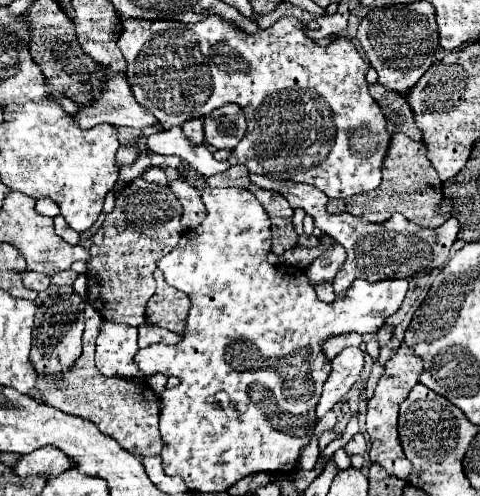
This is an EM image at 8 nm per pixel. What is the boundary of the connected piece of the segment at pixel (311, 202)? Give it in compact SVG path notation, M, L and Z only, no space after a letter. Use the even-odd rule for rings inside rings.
M250 173L250 181L256 183L258 187L282 193L288 199L292 209L298 209L298 207L304 209L310 217L314 217L318 229L334 237L346 249L346 261L332 281L336 295L342 295L352 285L354 279L366 279L366 281L380 281L380 279L390 279L390 277L418 279L420 275L426 275L432 269L442 267L460 231L460 223L456 217L446 219L446 223L436 229L424 229L414 223L408 223L406 217L402 215L392 215L392 219L388 219L386 223L366 223L350 213L332 215L326 211L328 197L312 185L294 183L294 181L274 181L268 177L258 177L254 173ZM428 247L432 249L430 265L428 265Z

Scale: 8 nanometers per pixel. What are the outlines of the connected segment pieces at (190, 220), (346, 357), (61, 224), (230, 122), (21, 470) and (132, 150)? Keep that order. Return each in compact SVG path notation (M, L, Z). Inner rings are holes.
M176 179L172 181L170 189L174 191L174 195L180 199L182 203L182 227L184 231L190 231L190 229L196 229L204 217L206 217L206 209L202 205L202 199L200 199L200 193L198 189L190 187L184 179Z
M348 347L332 359L330 375L324 383L324 391L316 405L318 419L324 417L324 413L330 411L336 403L342 401L342 397L362 375L362 369L364 369L364 353L358 347Z
M58 215L58 217L54 217L54 225L56 225L56 233L64 239L64 241L68 241L68 243L78 243L80 241L80 235Z
M222 105L204 119L204 141L214 149L232 149L246 133L246 119L238 105Z
M42 447L28 455L22 455L14 467L14 473L22 479L40 475L40 477L52 477L68 471L72 467L72 461L54 447Z
M122 145L118 149L118 153L116 153L116 165L118 165L118 169L122 169L126 165L134 165L134 161L138 159L138 155L140 155L138 145Z

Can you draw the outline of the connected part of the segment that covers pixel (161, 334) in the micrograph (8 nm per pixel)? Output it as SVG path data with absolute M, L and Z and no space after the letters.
M148 321L138 327L138 333L140 333L140 335L138 335L138 345L140 345L140 347L150 347L150 345L154 345L154 343L174 345L174 343L180 341L180 335L178 335L178 333L166 331L166 329L162 329L162 327L154 327L154 325L150 325Z

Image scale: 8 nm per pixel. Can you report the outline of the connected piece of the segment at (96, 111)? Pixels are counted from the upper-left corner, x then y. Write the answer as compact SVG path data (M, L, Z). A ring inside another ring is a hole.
M100 65L100 73L102 73L102 87L100 87L100 93L98 97L94 97L92 101L88 103L80 103L78 105L78 111L72 115L72 119L76 121L76 125L80 129L92 129L100 123L110 123L110 125L130 125L130 127L136 127L136 129L142 129L142 127L148 127L148 125L156 125L156 117L148 111L148 109L142 109L132 91L130 91L130 85L128 85L128 79L126 79L126 73L118 71L114 73L110 67L104 67Z

